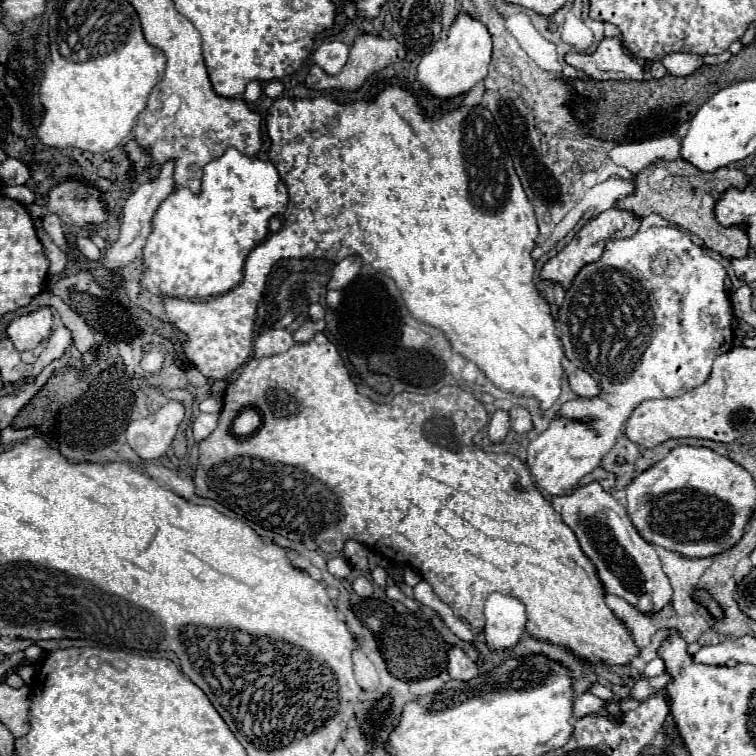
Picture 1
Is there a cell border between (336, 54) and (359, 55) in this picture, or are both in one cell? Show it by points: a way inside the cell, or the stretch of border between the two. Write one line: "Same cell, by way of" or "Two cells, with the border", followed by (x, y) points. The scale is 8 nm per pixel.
Two cells, with the border (311, 63), (320, 66), (325, 71), (325, 74), (337, 75), (340, 71), (342, 71), (344, 65), (347, 63), (348, 57), (350, 56), (350, 46)

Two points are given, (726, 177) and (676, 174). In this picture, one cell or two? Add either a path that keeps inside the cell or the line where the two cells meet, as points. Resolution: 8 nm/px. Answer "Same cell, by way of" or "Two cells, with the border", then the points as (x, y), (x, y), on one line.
Same cell, by way of (698, 174)

